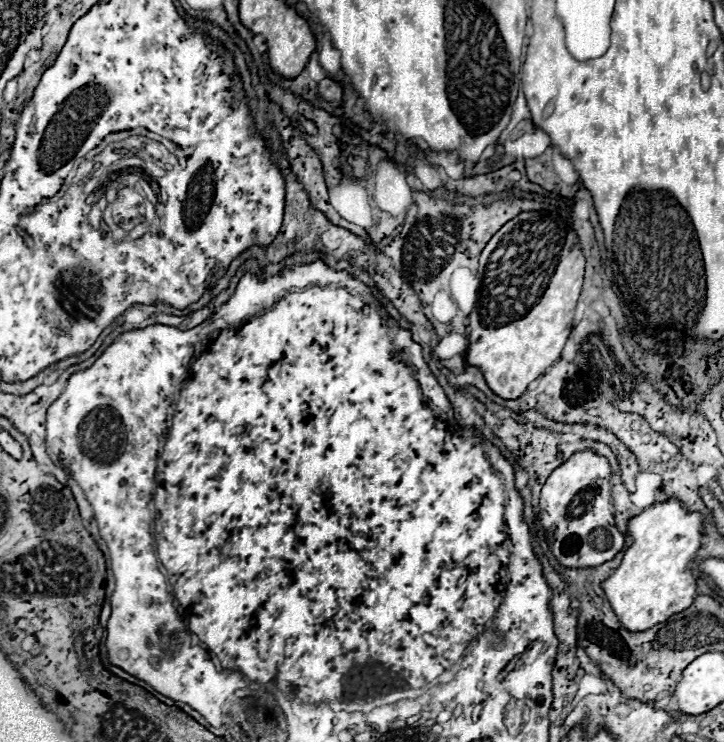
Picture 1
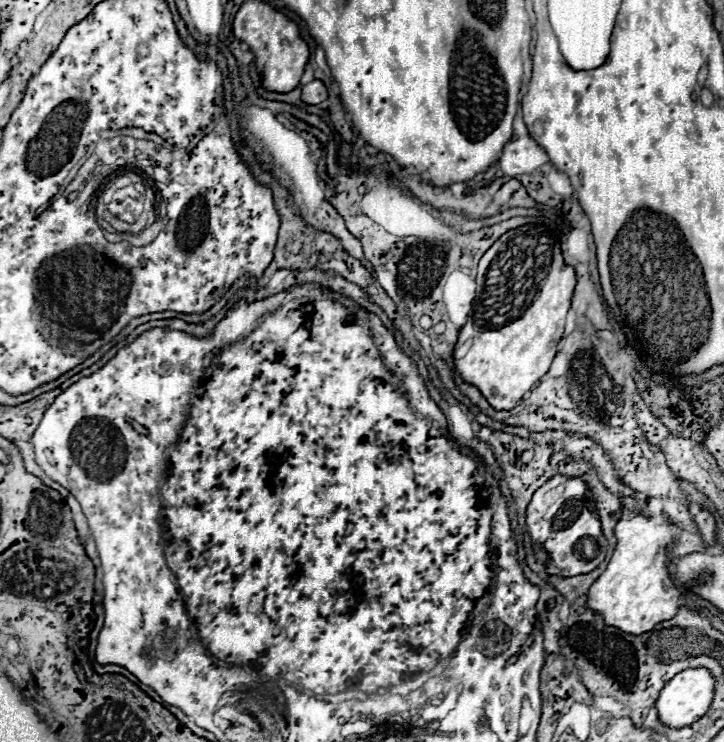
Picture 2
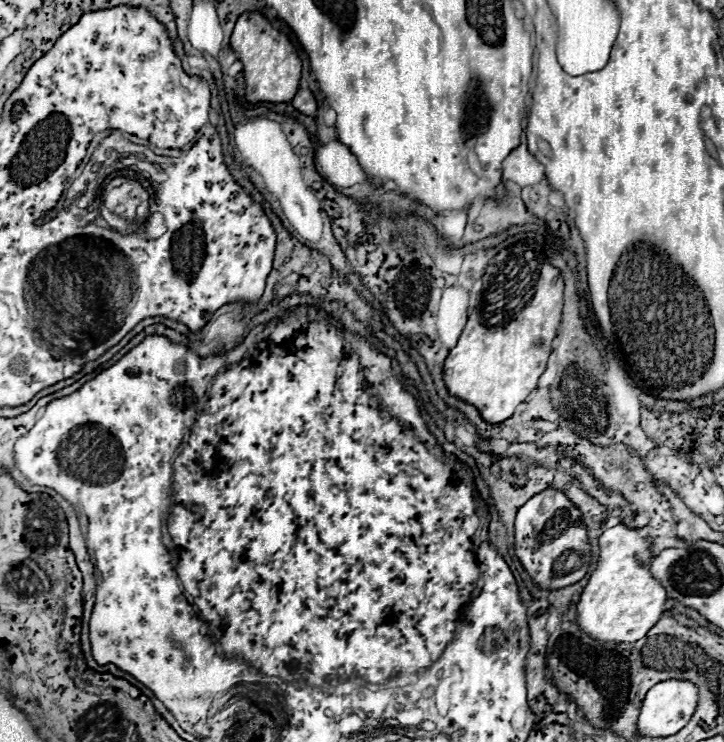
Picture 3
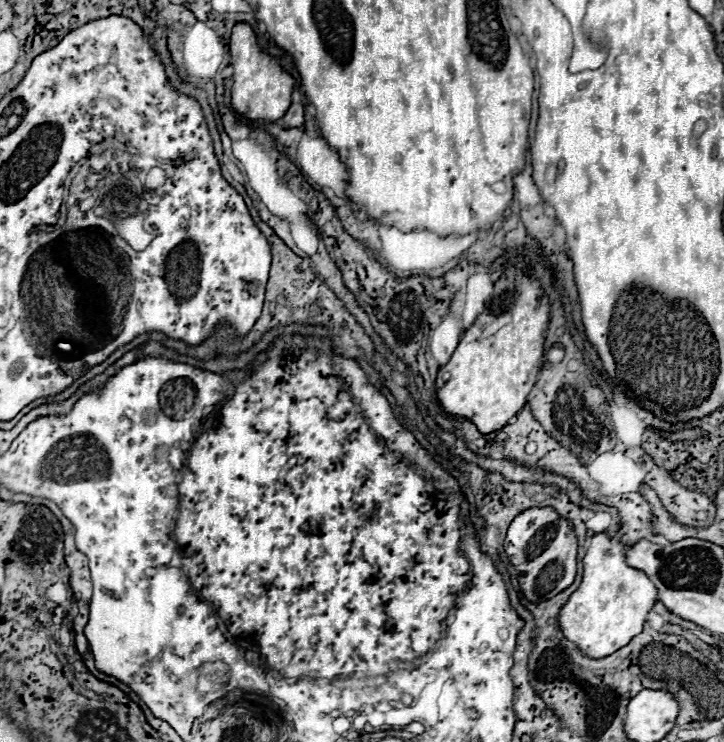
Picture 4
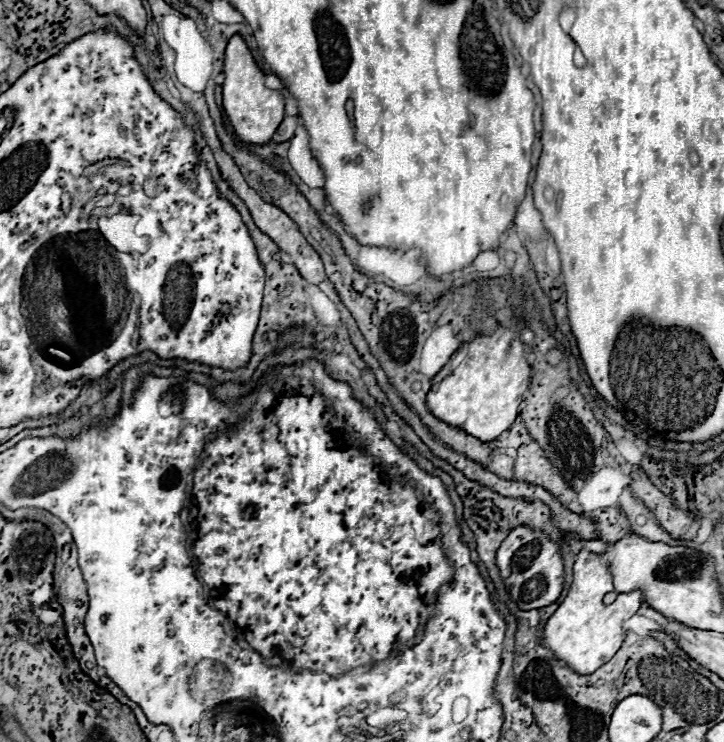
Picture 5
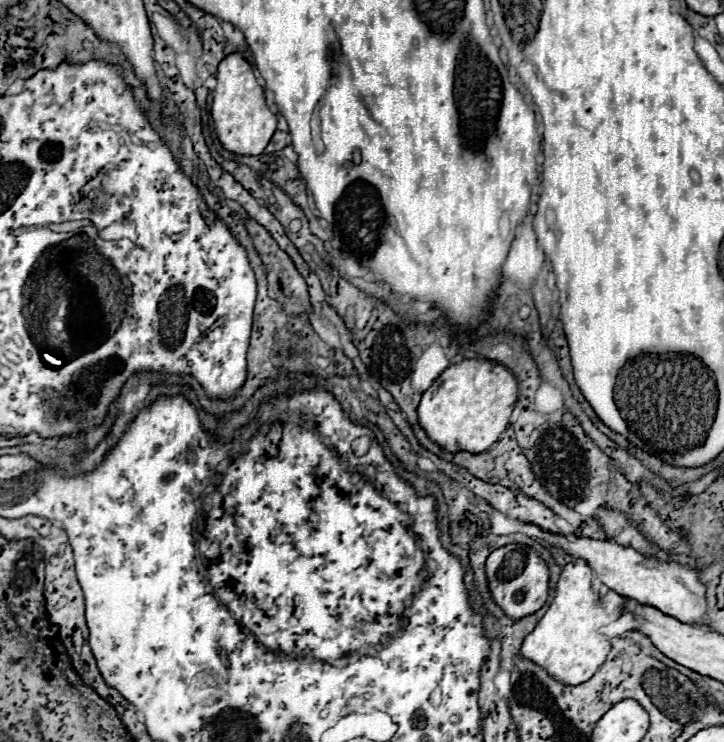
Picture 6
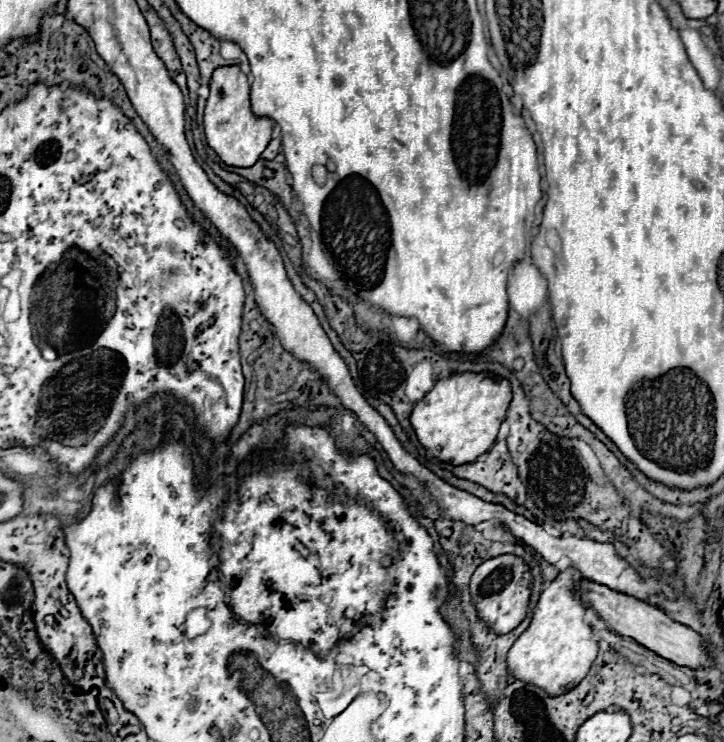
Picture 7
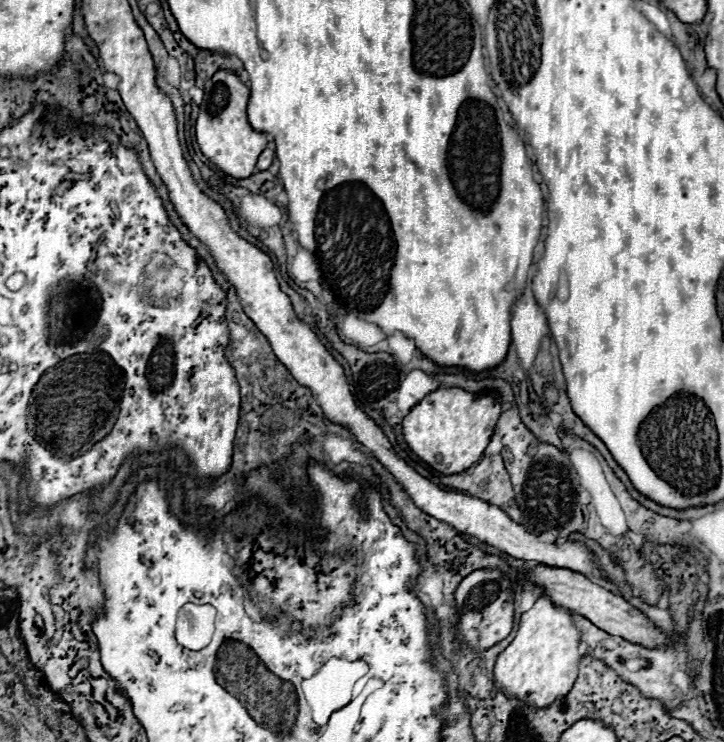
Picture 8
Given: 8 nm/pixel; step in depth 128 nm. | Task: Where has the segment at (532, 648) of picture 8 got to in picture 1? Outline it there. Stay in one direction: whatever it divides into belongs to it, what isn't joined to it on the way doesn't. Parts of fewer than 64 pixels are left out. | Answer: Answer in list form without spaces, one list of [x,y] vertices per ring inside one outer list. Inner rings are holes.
[[[666,500],[662,504],[654,504],[646,508],[642,514],[628,520],[626,532],[632,538],[632,544],[626,548],[620,566],[600,584],[622,628],[630,632],[644,632],[646,628],[652,628],[654,624],[666,622],[672,614],[686,610],[694,602],[696,576],[692,574],[690,564],[692,564],[696,550],[702,544],[700,526],[702,526],[702,514],[696,514],[696,512],[686,514],[678,500]]]

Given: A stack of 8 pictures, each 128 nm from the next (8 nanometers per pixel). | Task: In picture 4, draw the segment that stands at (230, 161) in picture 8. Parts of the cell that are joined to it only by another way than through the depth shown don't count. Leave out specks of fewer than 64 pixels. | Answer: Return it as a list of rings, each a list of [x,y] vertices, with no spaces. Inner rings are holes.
[[[236,24],[230,38],[230,56],[232,56],[232,110],[250,124],[272,124],[284,116],[290,108],[290,96],[294,88],[294,78],[278,64],[276,58],[262,52],[258,38],[254,36],[248,24]]]

